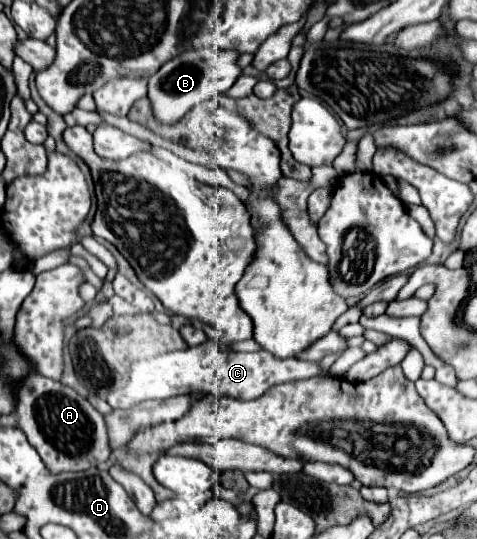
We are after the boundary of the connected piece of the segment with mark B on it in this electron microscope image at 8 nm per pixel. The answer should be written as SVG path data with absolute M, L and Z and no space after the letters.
M215 47L189 49L169 59L153 77L149 77L149 99L157 119L161 119L161 123L175 123L193 105L229 91L243 71L237 61L239 51L219 51Z

